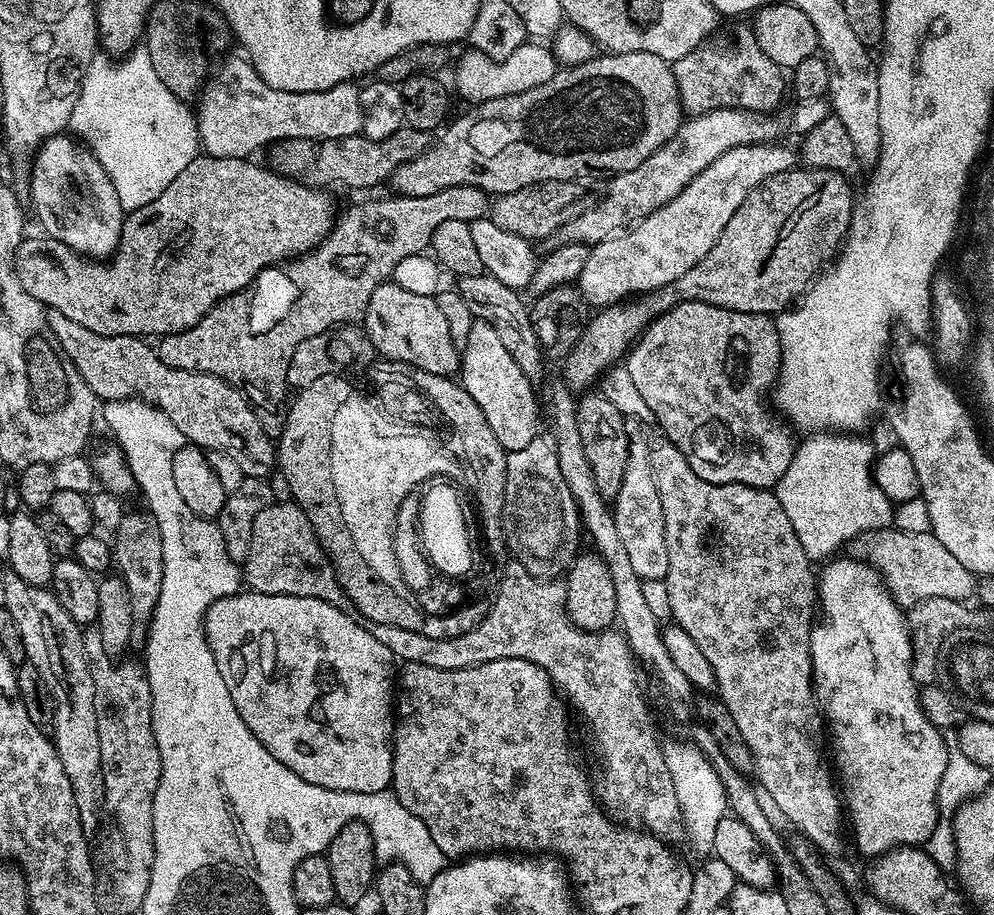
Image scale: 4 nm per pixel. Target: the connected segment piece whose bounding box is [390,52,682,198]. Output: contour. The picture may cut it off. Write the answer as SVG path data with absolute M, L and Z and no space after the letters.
M645 52L597 54L581 64L561 67L548 82L525 93L477 103L472 110L456 121L453 119L421 156L398 166L390 181L397 193L425 196L450 186L470 184L497 198L551 180L583 181L584 176L600 176L603 172L629 172L654 155L682 123L680 95L671 63L658 58L658 54Z

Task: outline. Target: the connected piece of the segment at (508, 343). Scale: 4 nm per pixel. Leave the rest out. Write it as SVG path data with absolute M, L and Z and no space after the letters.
M487 274L469 277L466 284L468 284L468 292L465 291L464 294L466 300L475 308L477 313L482 314L485 321L493 324L498 330L502 346L506 347L528 380L538 382L538 379L544 374L543 354L545 355L545 353L534 327L529 307L527 304L525 306L520 298L521 293L515 288L503 285L502 282Z

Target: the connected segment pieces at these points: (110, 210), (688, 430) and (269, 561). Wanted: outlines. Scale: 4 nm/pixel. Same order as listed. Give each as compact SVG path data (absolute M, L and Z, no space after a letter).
M71 135L52 136L36 154L32 170L34 170L32 174L32 202L36 206L36 216L40 219L41 226L44 227L41 229L58 242L70 246L82 256L89 258L111 257L120 246L120 231L124 225L126 213L106 170L102 170L102 166L91 151L83 143L73 139Z
M687 300L676 304L670 311L659 316L644 329L639 340L632 345L626 357L627 364L628 380L632 383L633 390L640 395L641 402L652 411L652 416L656 419L655 423L670 438L670 442L674 442L674 446L678 446L678 450L682 450L682 454L690 462L690 466L694 470L694 474L698 474L698 478L711 484L745 484L751 488L775 489L787 467L790 466L794 453L794 441L792 442L788 437L787 430L783 428L785 425L775 415L772 417L768 413L767 406L764 405L764 395L767 392L769 395L780 371L780 339L775 319L771 315L763 312L735 312L706 302Z
M274 502L254 518L250 550L242 561L242 580L253 592L271 596L305 596L330 602L342 614L352 616L350 598L337 579L332 579L324 562L320 539L310 526L303 510L295 502Z

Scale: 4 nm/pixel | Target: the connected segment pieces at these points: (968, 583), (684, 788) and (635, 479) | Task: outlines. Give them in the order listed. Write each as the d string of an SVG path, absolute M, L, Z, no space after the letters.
M891 526L863 532L850 541L851 555L868 564L879 576L889 596L909 610L920 600L928 598L950 598L967 601L974 592L974 577L938 538L927 532L903 532L901 528Z
M680 740L667 741L664 744L666 767L673 778L681 818L687 832L687 839L700 848L711 849L714 832L720 819L729 811L729 799L718 768L708 761L709 757L692 742L683 744Z
M633 431L630 436L630 455L626 462L626 474L614 501L612 517L618 530L618 538L622 538L623 547L630 557L635 573L644 582L649 580L660 582L668 573L668 555L664 541L662 502L650 470L648 449L645 433Z

